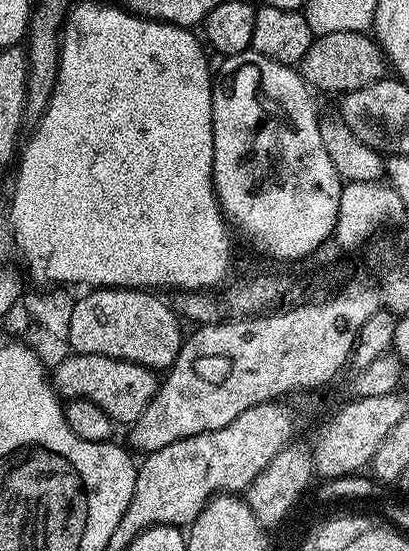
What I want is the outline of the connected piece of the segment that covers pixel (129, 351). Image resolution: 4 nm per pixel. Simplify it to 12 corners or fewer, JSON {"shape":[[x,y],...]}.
{"shape":[[146,289],[75,298],[66,339],[165,372],[184,342],[173,306]]}

